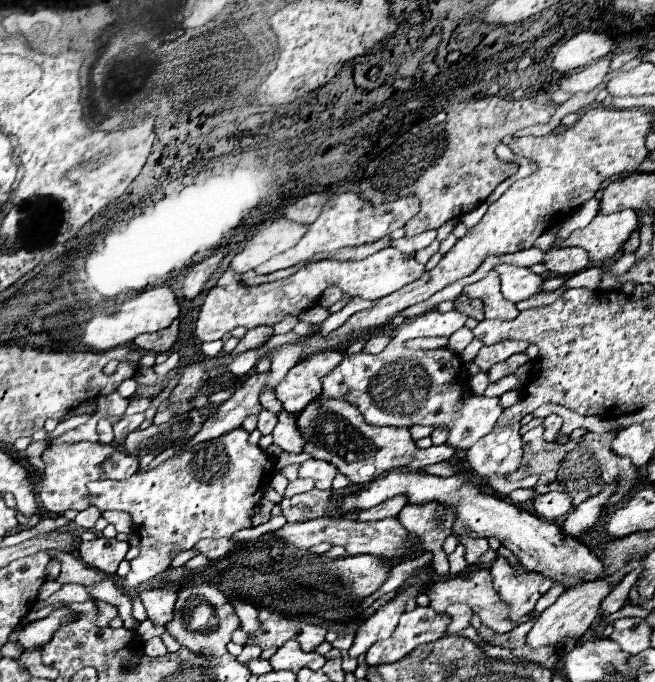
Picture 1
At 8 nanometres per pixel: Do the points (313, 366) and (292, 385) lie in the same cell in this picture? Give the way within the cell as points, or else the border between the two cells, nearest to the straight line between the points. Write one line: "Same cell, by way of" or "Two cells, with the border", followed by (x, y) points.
Same cell, by way of (303, 377)

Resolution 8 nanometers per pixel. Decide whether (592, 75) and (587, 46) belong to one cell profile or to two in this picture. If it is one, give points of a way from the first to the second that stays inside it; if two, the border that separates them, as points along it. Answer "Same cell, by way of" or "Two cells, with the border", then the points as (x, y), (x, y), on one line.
Two cells, with the border (565, 74), (581, 69), (582, 67), (585, 67), (587, 64), (600, 60), (601, 58), (611, 56)

